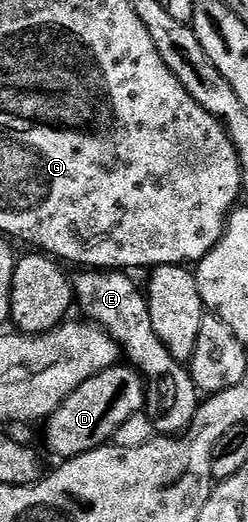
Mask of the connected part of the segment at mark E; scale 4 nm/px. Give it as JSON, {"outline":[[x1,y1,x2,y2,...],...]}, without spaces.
{"outline":[[79,271,74,274,75,299,78,308,83,308,88,318,94,324,100,325,110,333,113,340,119,344,122,356,134,368,143,374,147,383,147,404,145,412,153,423,156,434,179,435,186,431,193,423,193,415,197,415,201,394,199,388,193,383,188,366,184,362,173,359,169,351,165,349,165,343,157,337,157,331,153,331,153,319,149,319,149,307,142,288,135,286,134,276,123,271]]}

